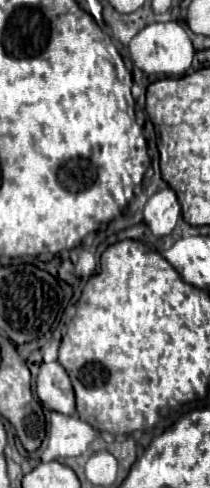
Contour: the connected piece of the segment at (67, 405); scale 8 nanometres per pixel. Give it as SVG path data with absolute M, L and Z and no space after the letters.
M58 362L42 364L36 378L36 394L42 404L54 412L74 414L74 390L66 370Z

